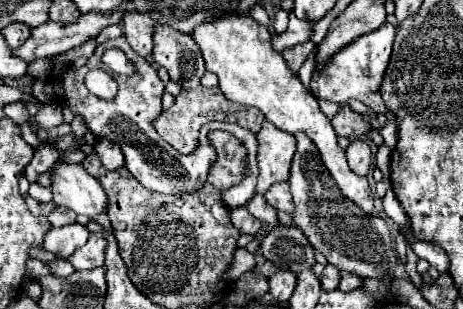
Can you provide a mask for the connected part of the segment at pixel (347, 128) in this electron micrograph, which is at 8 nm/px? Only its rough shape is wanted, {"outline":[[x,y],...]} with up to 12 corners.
{"outline":[[342,106],[332,118],[338,136],[360,138],[372,130],[358,112]]}

